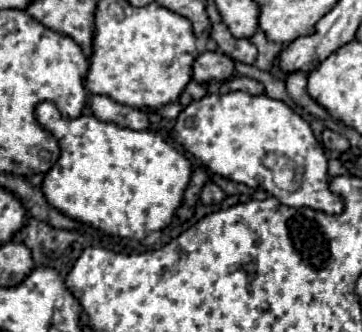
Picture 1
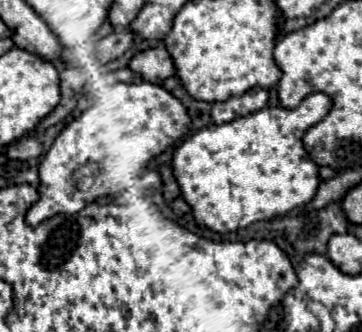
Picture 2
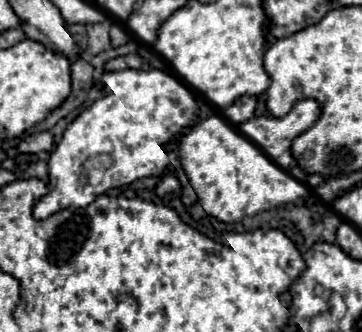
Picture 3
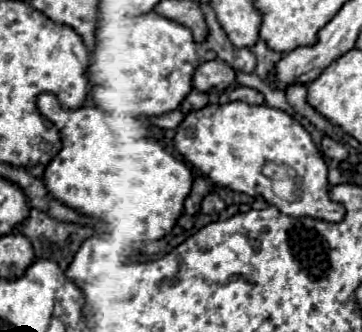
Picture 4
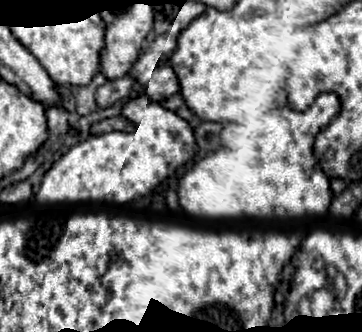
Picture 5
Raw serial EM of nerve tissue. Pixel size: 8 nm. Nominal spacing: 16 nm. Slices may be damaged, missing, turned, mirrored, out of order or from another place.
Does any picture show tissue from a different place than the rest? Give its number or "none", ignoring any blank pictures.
none

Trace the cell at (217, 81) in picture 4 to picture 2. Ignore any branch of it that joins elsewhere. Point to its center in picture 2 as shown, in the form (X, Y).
(155, 65)

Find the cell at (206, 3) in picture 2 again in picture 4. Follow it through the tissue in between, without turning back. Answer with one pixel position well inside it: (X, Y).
(143, 66)

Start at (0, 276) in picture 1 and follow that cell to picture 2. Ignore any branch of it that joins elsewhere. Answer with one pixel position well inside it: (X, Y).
(351, 256)

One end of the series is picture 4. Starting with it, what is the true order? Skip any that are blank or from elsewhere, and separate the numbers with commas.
4, 1, 5, 3, 2

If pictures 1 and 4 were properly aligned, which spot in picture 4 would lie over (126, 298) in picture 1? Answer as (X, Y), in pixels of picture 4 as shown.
(124, 307)

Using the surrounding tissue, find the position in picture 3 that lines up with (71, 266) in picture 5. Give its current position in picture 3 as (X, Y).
(80, 300)

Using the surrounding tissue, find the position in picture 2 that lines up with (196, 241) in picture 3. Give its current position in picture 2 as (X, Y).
(177, 236)

